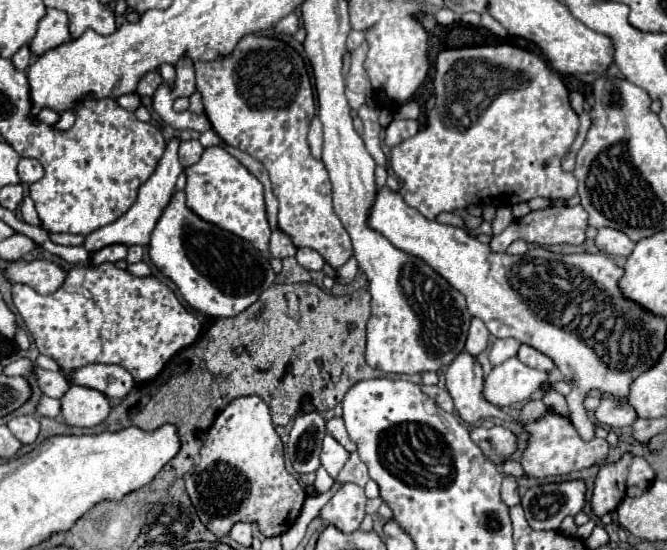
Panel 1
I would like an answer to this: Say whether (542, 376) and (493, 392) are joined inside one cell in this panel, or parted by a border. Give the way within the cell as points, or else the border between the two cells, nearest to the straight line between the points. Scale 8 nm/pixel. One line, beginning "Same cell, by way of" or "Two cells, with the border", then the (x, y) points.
Same cell, by way of (518, 387)

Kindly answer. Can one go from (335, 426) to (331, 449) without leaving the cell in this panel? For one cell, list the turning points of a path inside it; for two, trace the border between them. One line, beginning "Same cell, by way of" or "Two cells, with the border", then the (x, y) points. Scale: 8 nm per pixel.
Two cells, with the border (327, 434), (332, 435), (351, 454)

